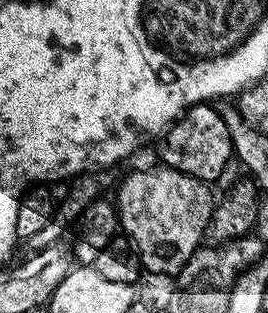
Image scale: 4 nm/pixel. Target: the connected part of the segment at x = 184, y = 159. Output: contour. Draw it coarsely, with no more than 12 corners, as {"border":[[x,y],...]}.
{"border":[[212,103],[196,104],[164,133],[160,163],[214,182],[234,159]]}

